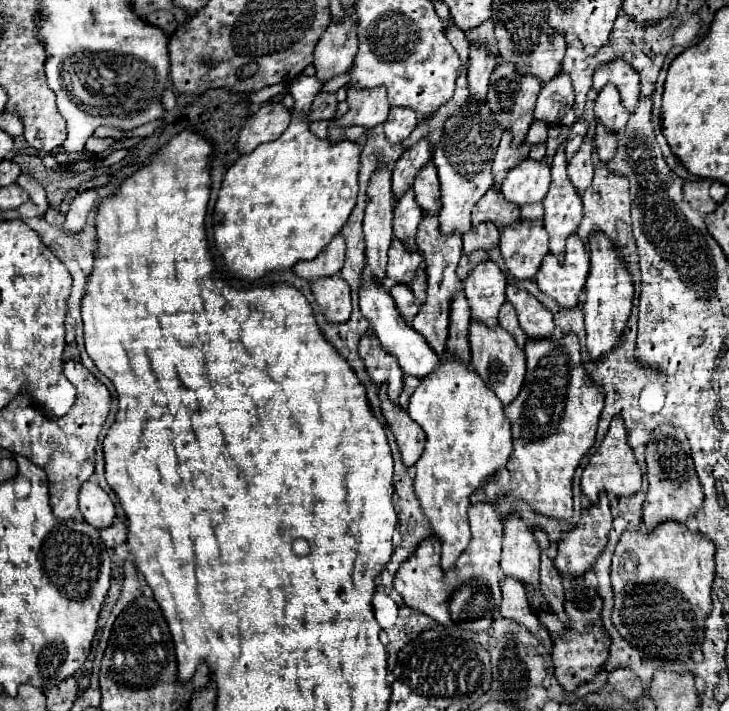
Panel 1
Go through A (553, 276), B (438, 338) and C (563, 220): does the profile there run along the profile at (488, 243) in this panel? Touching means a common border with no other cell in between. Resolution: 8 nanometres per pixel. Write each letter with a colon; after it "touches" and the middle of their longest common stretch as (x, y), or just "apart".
A: apart
B: touches (462, 244)
C: apart

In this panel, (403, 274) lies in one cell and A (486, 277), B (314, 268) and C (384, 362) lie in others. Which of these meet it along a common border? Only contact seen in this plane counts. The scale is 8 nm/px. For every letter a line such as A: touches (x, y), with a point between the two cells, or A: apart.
A: apart
B: apart
C: apart

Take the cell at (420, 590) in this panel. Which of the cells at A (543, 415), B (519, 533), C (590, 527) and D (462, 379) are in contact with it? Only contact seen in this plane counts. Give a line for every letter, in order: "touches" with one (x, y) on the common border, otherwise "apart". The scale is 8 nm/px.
A: touches (490, 503)
B: touches (501, 551)
C: apart
D: touches (461, 551)

